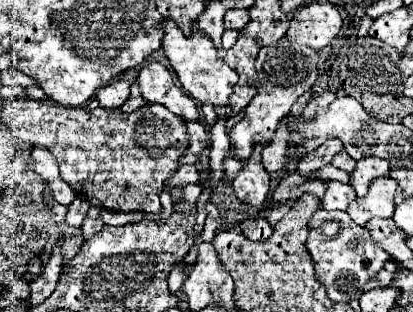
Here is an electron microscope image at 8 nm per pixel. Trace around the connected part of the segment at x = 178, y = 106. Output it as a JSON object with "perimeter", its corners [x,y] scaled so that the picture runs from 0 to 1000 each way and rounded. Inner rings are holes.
{"perimeter":[[[361,189],[337,228],[332,228],[332,272],[341,279],[341,304],[361,330],[390,330],[414,362],[443,375],[448,388],[482,381],[482,356],[472,324],[419,266],[419,247],[409,221],[380,196]]]}

